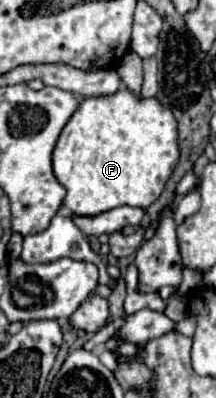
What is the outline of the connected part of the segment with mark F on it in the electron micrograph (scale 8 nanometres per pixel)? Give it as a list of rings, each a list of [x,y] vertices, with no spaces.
[[[125,89],[117,91],[117,95],[111,97],[83,99],[81,107],[73,113],[67,127],[63,127],[53,151],[53,173],[57,181],[67,189],[63,205],[71,209],[73,215],[83,217],[95,217],[119,205],[143,205],[143,209],[147,209],[165,191],[165,185],[177,165],[179,147],[173,113],[157,99],[137,99]]]

